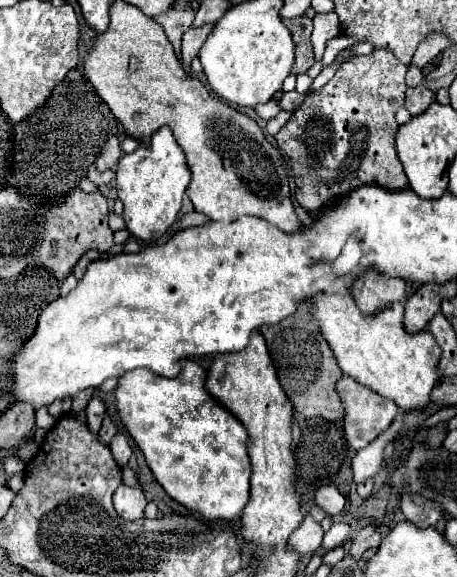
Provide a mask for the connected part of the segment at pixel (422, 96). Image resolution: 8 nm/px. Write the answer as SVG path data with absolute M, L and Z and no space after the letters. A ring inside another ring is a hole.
M420 84L418 88L408 88L406 90L406 108L412 116L418 116L420 112L424 112L432 102L434 102L436 94L432 90L428 90L424 84Z

